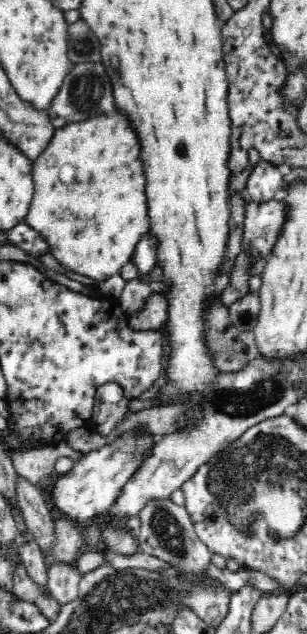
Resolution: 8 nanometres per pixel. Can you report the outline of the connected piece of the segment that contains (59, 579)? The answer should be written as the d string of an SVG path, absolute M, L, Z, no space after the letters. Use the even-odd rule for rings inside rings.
M54 565L47 571L48 592L59 604L75 600L82 575L73 565Z

